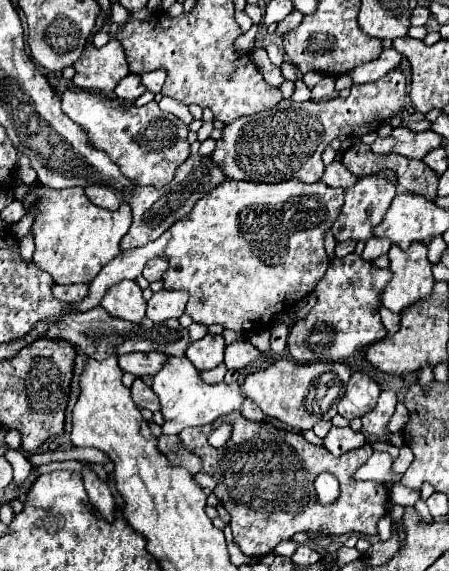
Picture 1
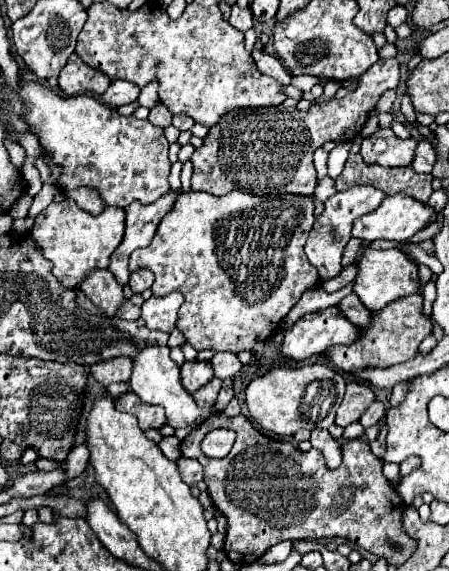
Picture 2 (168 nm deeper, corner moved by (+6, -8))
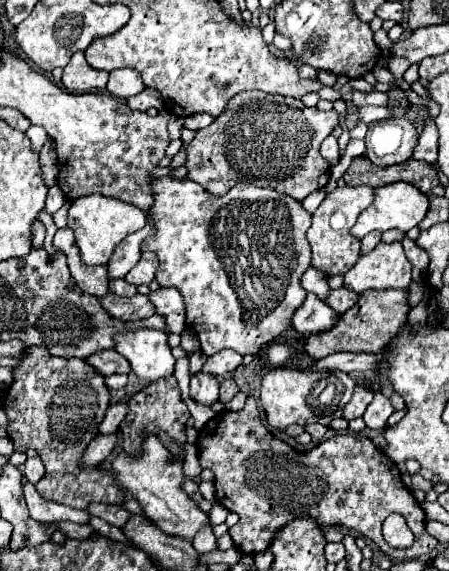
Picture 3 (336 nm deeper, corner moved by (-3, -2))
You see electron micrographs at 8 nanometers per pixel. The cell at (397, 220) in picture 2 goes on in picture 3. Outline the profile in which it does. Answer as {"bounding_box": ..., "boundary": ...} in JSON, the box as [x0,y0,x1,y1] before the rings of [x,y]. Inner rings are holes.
{"bounding_box":[350,183,428,239],"boundary":[[[392,183],[386,187],[374,189],[374,203],[366,207],[360,215],[350,233],[358,239],[362,239],[370,231],[388,231],[388,229],[400,229],[400,231],[410,231],[416,227],[428,211],[428,197],[422,195],[416,187],[410,187],[410,183]]]}

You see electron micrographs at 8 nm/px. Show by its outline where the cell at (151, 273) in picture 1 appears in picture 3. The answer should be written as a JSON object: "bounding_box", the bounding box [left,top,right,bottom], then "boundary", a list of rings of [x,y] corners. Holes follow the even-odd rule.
{"bounding_box":[124,251,158,285],"boundary":[[[146,251],[146,253],[142,253],[140,261],[136,263],[136,267],[134,267],[124,279],[126,279],[128,283],[132,283],[132,285],[148,285],[148,283],[154,281],[154,271],[156,271],[156,267],[158,267],[156,255],[150,253],[150,251]]]}

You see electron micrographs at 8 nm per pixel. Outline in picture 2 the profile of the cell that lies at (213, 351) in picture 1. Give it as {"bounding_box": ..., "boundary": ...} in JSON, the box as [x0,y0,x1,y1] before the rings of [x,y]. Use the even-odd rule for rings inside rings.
{"bounding_box":[181,361,213,393],"boundary":[[[185,361],[181,365],[181,379],[185,381],[183,387],[189,393],[195,393],[199,387],[213,379],[213,367],[209,365],[209,361]]]}

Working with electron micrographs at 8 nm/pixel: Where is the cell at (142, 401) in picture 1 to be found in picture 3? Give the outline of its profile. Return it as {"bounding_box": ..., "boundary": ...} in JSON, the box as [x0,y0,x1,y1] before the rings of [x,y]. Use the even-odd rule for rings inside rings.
{"bounding_box":[120,379,190,461],"boundary":[[[160,379],[158,383],[150,383],[146,389],[142,389],[140,393],[136,393],[130,399],[130,411],[126,415],[126,419],[120,425],[120,431],[124,435],[124,451],[128,455],[138,455],[142,451],[142,439],[146,437],[146,433],[156,435],[162,445],[170,451],[170,459],[174,461],[184,461],[186,451],[186,421],[190,417],[190,411],[186,407],[186,403],[182,401],[180,395],[180,387],[176,379]]]}

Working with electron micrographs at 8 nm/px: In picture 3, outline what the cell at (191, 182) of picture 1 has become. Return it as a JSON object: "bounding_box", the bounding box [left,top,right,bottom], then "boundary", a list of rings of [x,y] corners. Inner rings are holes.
{"bounding_box":[108,223,154,279],"boundary":[[[148,223],[148,225],[144,225],[140,231],[136,231],[136,233],[132,233],[132,235],[128,235],[118,247],[116,247],[116,251],[114,251],[114,255],[110,257],[110,261],[108,261],[108,275],[112,277],[112,279],[120,279],[120,277],[126,277],[126,273],[138,263],[138,259],[140,259],[140,243],[148,237],[148,235],[152,235],[154,233],[154,229],[152,229],[152,225]]]}

